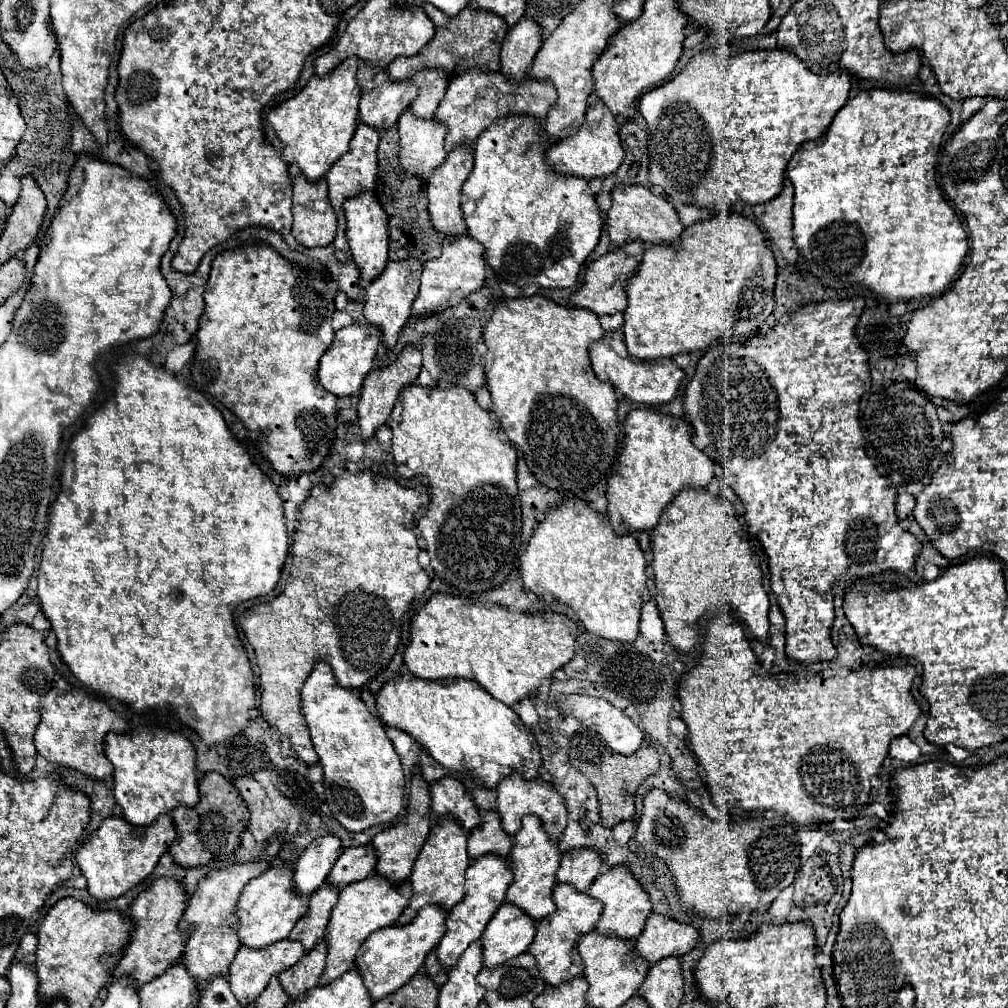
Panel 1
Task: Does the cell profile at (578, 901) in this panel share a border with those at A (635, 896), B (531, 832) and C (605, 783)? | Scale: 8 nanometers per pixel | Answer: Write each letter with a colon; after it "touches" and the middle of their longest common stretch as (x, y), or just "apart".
A: touches (601, 910)
B: touches (553, 903)
C: apart

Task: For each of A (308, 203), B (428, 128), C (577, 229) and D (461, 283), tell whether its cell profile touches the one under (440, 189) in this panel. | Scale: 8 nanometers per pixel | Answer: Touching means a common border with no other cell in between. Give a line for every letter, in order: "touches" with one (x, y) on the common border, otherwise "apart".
A: apart
B: touches (437, 167)
C: touches (461, 192)
D: touches (456, 235)

